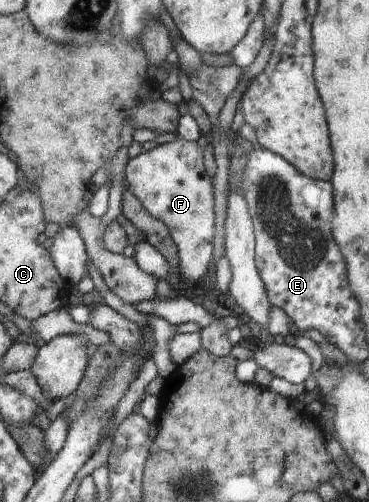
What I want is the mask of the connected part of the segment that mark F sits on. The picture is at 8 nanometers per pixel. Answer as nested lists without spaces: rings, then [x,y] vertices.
[[[180,136],[172,142],[156,146],[129,160],[126,183],[152,213],[164,221],[178,249],[179,279],[182,284],[198,284],[212,261],[214,213],[212,213],[212,179],[204,169],[202,147],[197,141],[184,141]]]

